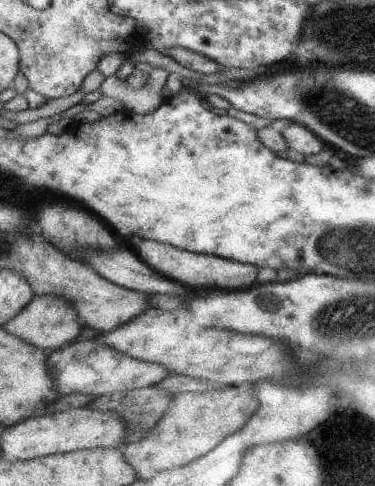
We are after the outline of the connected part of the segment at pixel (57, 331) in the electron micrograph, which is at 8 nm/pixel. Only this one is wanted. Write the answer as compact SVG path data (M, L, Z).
M34 295L29 303L8 322L2 324L3 330L12 336L48 353L55 350L62 342L71 343L83 329L72 303L58 295Z

